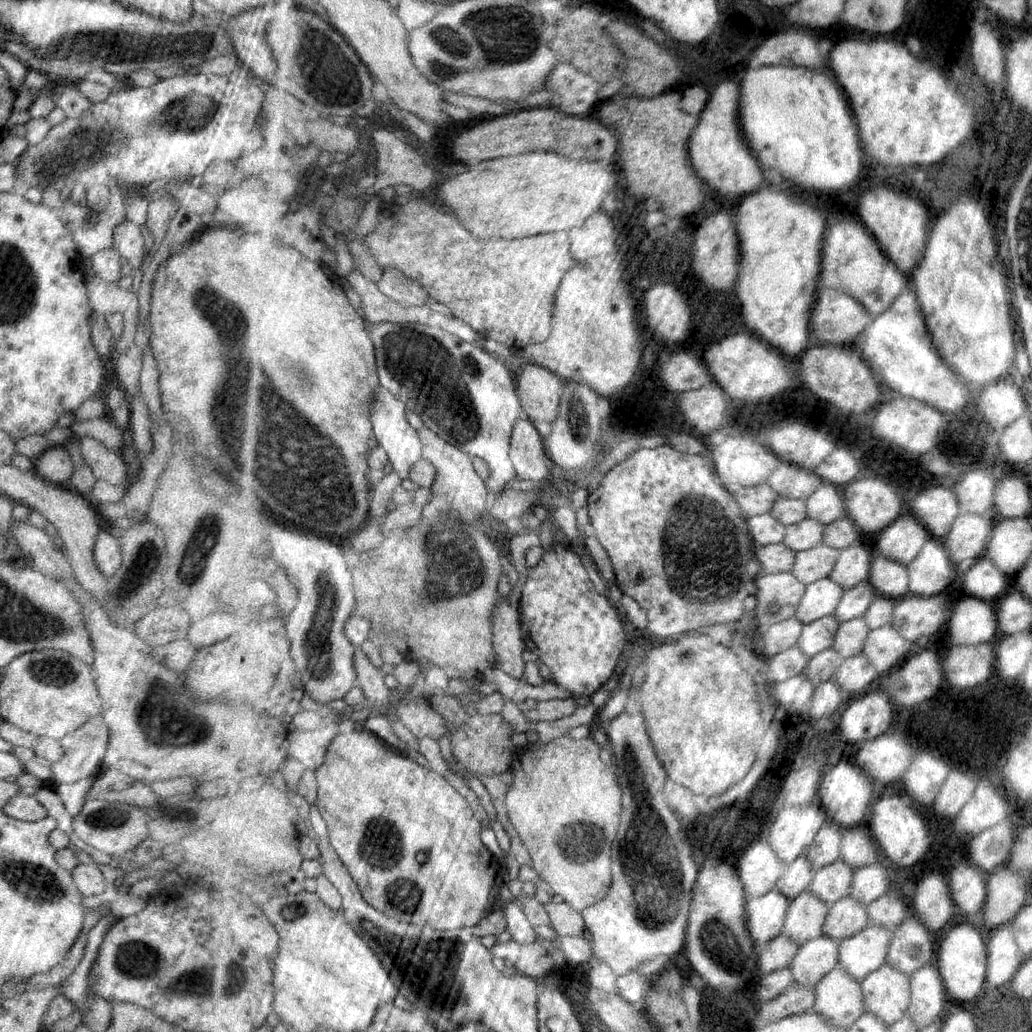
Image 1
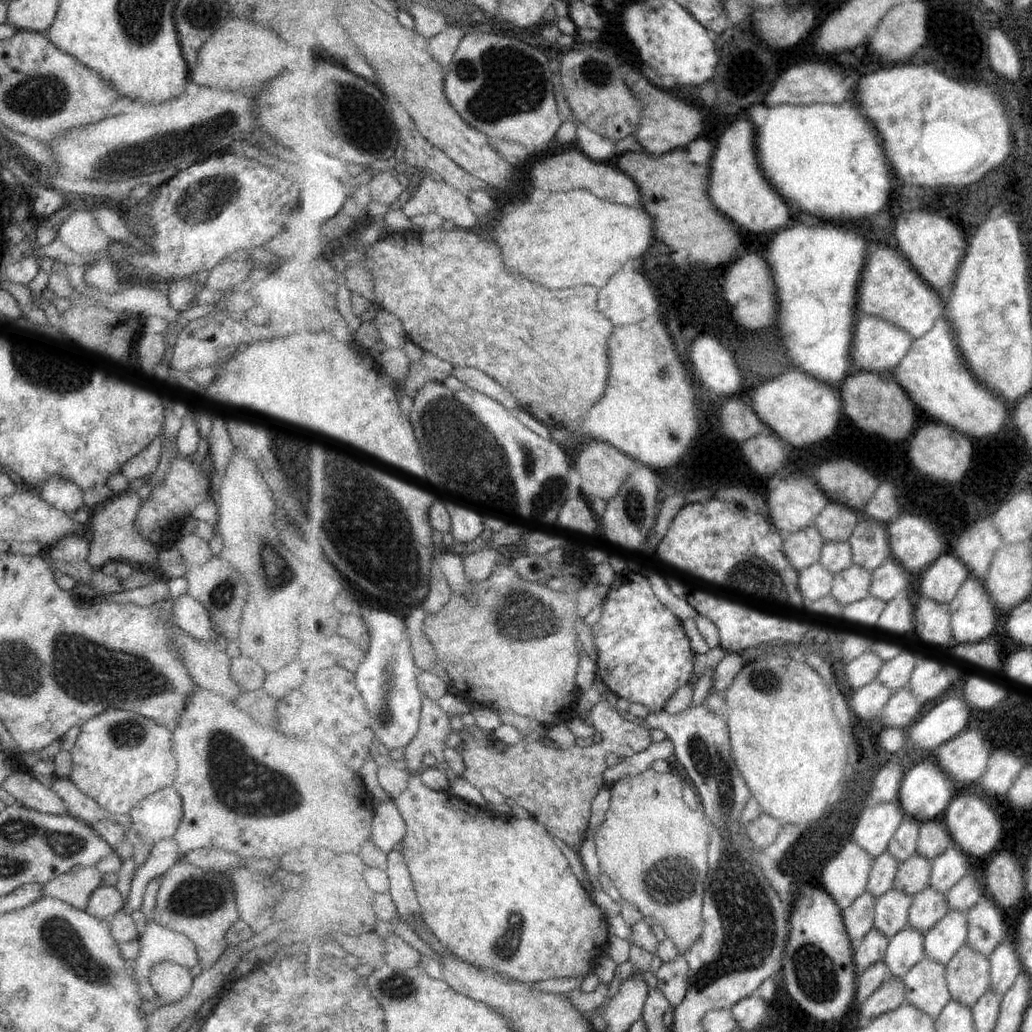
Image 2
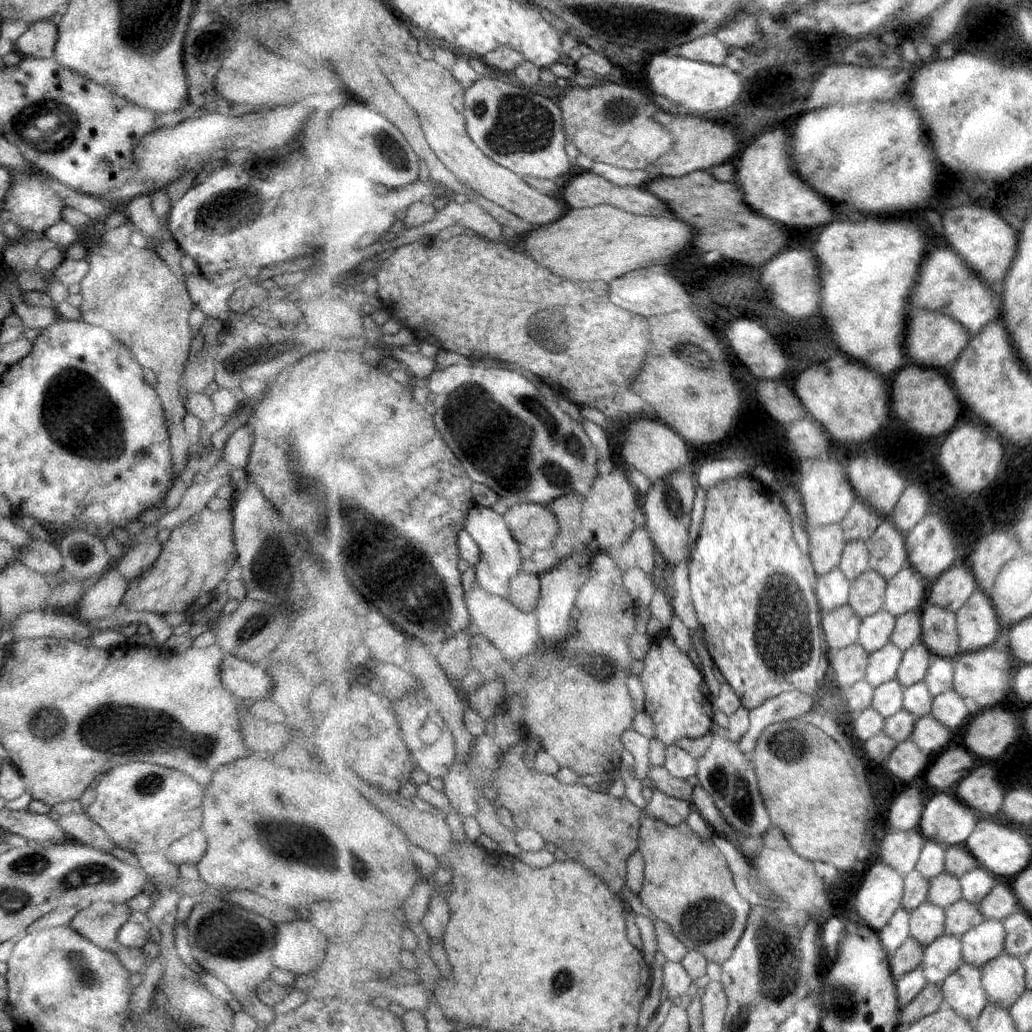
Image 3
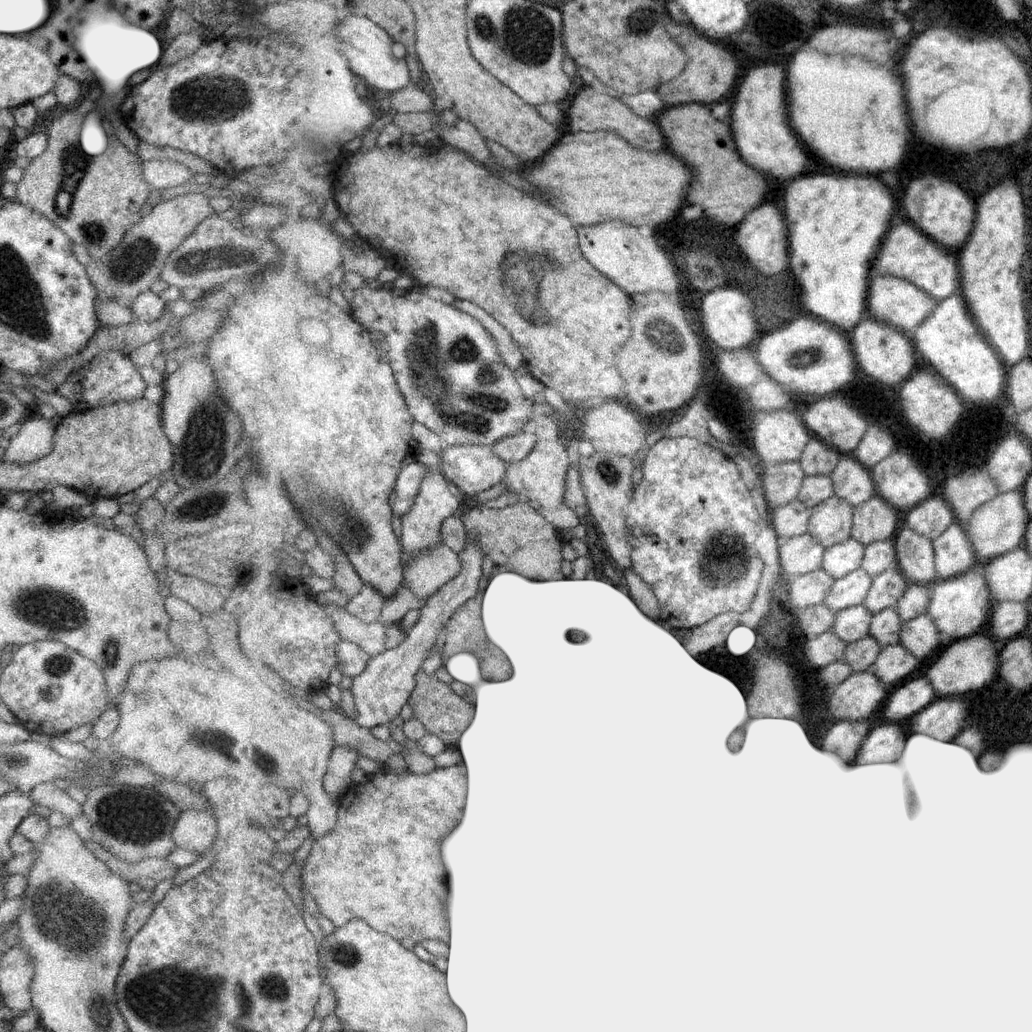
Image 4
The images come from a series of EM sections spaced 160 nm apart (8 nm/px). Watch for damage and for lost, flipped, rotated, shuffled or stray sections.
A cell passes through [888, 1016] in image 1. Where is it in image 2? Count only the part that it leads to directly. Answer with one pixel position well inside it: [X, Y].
[970, 974]

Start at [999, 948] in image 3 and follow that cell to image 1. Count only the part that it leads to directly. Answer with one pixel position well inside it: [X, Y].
[862, 956]

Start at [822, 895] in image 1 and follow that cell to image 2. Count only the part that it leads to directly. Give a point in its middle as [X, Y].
[916, 876]

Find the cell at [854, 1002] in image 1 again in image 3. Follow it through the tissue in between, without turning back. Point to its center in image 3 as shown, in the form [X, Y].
[965, 991]

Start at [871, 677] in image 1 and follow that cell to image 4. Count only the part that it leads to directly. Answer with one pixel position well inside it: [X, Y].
[895, 663]

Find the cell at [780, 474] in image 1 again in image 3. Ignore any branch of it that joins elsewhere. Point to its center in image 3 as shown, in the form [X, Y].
[862, 522]

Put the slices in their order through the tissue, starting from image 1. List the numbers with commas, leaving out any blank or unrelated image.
1, 2, 3, 4

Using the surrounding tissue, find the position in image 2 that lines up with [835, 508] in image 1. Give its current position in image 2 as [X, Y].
[872, 561]

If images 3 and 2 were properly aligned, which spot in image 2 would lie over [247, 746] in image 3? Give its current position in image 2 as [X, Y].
[220, 701]

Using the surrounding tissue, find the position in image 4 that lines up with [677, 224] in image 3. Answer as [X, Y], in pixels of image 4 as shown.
[658, 169]

